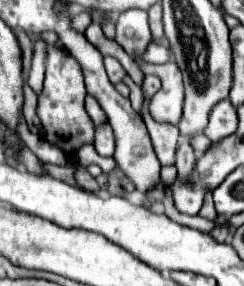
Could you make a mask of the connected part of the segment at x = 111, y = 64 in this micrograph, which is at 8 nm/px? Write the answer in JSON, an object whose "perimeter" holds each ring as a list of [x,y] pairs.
{"perimeter":[[[104,56],[103,62],[110,82],[113,85],[122,82],[127,72],[124,70],[123,66],[119,64],[119,60],[113,58],[113,56]]]}

